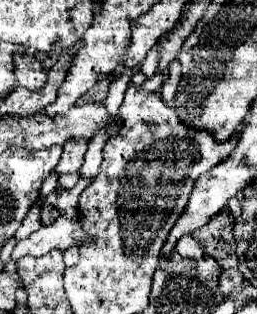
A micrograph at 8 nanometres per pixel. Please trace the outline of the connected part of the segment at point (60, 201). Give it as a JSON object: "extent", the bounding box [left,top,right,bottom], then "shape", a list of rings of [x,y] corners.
{"extent":[40,179,92,217],"shape":[[[80,179],[74,189],[64,191],[64,193],[60,193],[60,195],[50,193],[50,195],[46,195],[46,197],[40,199],[40,201],[42,201],[42,205],[52,205],[52,207],[54,207],[60,215],[64,215],[64,217],[76,217],[76,215],[78,215],[78,209],[76,209],[76,207],[78,207],[78,197],[80,197],[80,193],[82,193],[90,183],[92,183],[92,179]]]}

